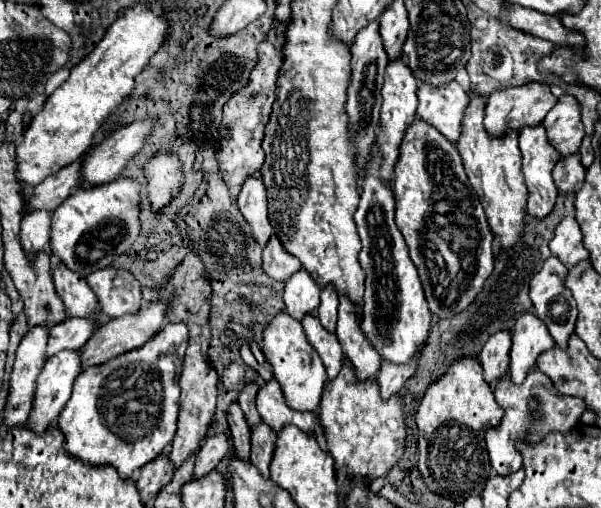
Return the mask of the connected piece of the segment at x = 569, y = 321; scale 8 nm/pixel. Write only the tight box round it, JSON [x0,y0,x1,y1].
[530,256,578,348]

